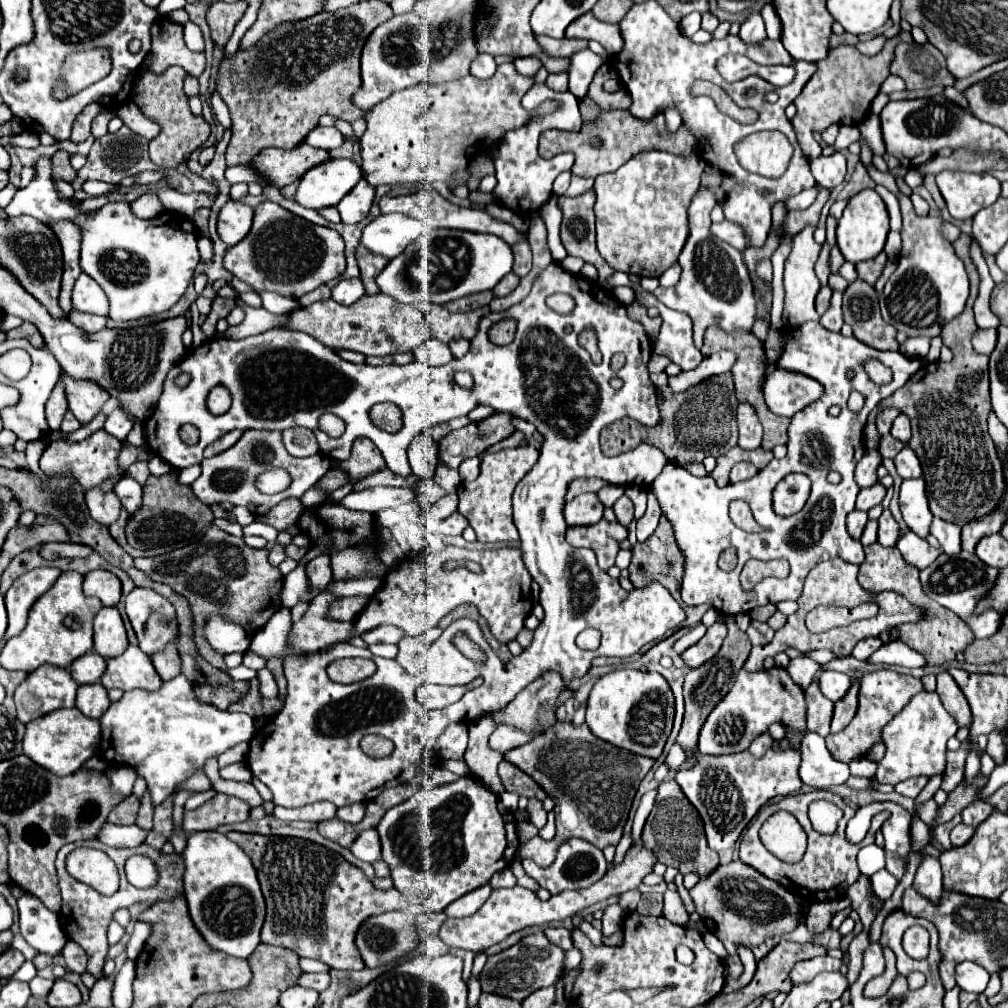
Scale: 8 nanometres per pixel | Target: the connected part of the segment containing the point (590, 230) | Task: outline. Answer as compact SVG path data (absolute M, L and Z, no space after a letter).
M595 192L581 194L577 198L559 196L559 208L563 212L561 222L561 242L569 256L577 256L593 264L599 272L599 284L607 286L607 280L615 270L601 258L595 246L595 216L593 216Z

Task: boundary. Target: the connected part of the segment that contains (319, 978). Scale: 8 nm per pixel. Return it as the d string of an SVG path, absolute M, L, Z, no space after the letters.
M301 974L299 986L313 988L313 990L325 990L329 986L329 974Z

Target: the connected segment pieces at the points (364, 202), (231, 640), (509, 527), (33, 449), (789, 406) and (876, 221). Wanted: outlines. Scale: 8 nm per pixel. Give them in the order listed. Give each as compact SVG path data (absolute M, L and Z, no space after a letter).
M361 180L355 190L351 190L351 194L345 194L345 198L337 204L337 210L341 214L341 222L343 224L357 224L361 222L375 198L375 188L371 184L367 184L365 180Z
M211 616L205 626L205 636L209 644L223 654L229 652L245 652L249 648L251 638L247 638L245 630L233 622L225 622L221 616Z
M523 446L523 448L509 448L499 450L495 454L487 452L481 458L481 474L471 484L463 482L457 490L459 496L459 512L469 520L473 526L477 540L481 542L511 542L519 538L517 526L513 522L513 510L511 510L511 496L517 486L517 482L533 468L533 464L539 458L539 450L535 446Z
M33 440L33 442L27 442L27 450L25 450L26 461L29 469L41 478L41 480L51 480L49 476L45 476L39 467L39 459L41 457L41 452L45 450L47 446L47 440Z
M775 368L765 380L763 394L773 414L791 418L811 402L819 400L825 394L825 390L823 384L815 382L813 378L801 372Z
M861 190L859 194L855 194L849 200L847 208L843 210L843 216L839 218L837 246L847 262L857 264L857 262L875 258L883 250L887 232L889 232L889 216L887 216L887 208L885 208L881 196L875 190Z

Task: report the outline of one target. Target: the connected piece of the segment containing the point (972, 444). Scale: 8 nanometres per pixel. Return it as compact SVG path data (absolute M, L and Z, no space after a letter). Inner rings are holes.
M961 234L953 248L965 262L971 280L971 294L965 310L947 322L941 332L943 344L953 352L953 360L925 364L919 374L913 374L903 390L897 390L891 398L885 398L872 410L864 434L871 434L868 439L879 437L875 420L885 408L897 408L907 414L913 426L913 442L909 442L909 446L917 454L923 468L929 508L933 516L963 526L981 514L989 514L999 504L1005 490L1005 478L1001 462L995 454L995 444L987 432L987 414L991 410L987 378L989 358L977 354L971 346L971 334L977 330L973 320L973 302L979 292L979 272L969 254L971 236ZM961 386L965 386L967 392L963 392Z

